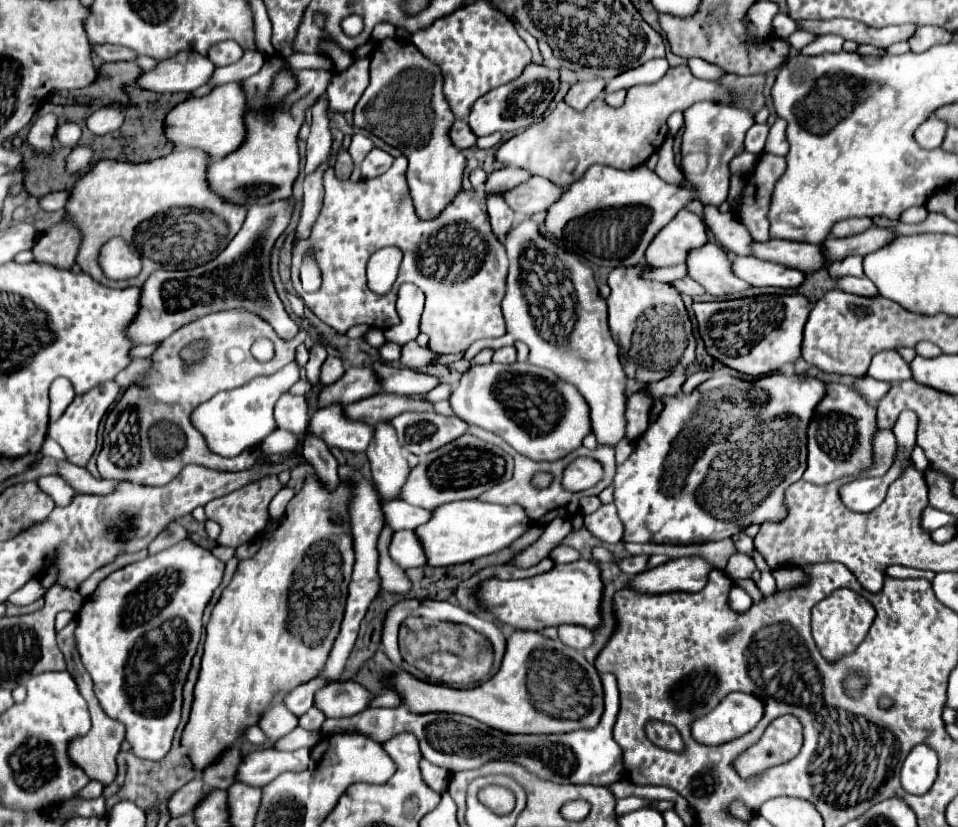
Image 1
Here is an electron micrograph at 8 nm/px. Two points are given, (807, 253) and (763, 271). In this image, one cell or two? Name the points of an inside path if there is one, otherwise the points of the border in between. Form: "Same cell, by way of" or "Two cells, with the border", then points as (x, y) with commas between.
Two cells, with the border (751, 255), (767, 262), (796, 268), (806, 274)

